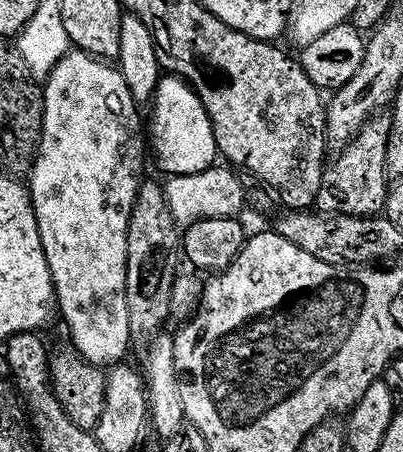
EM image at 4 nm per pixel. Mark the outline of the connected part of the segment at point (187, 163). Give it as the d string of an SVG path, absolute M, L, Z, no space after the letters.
M174 74L164 75L149 111L149 148L155 151L156 162L168 177L201 175L216 167L217 145L211 131L211 119L201 98L186 80Z

